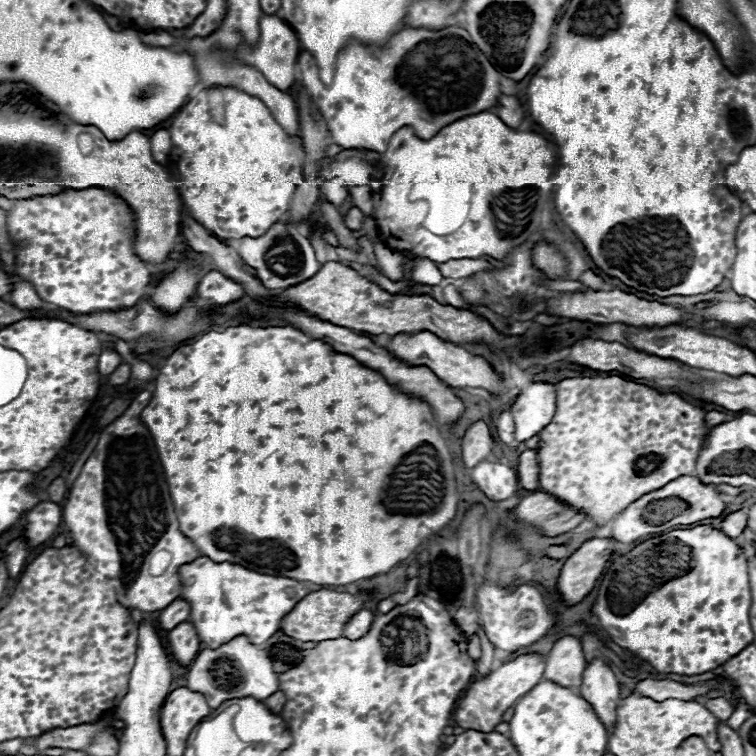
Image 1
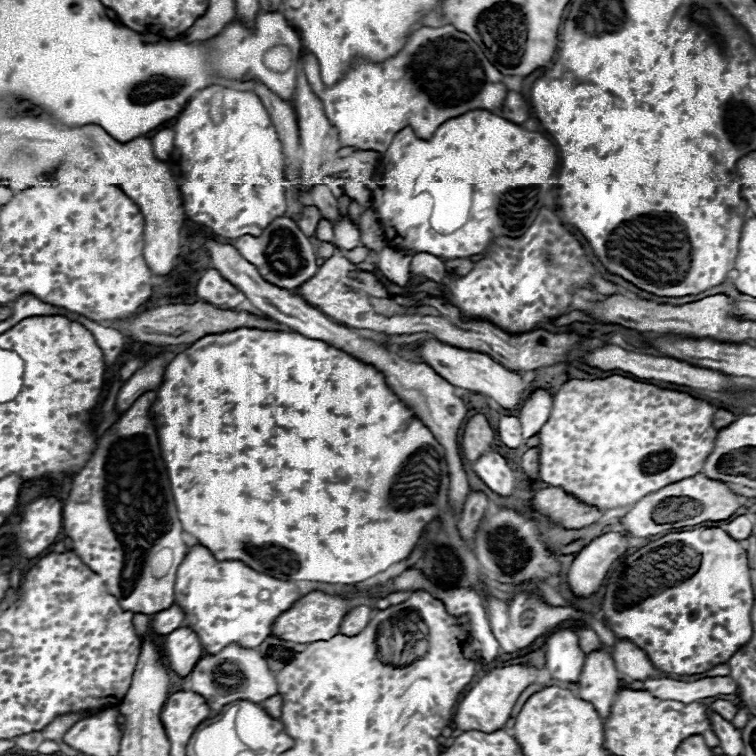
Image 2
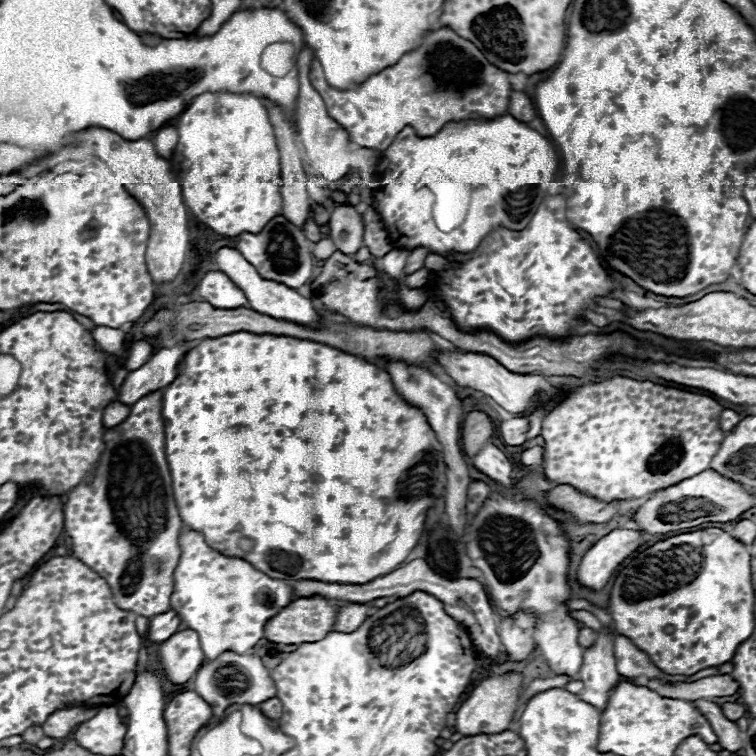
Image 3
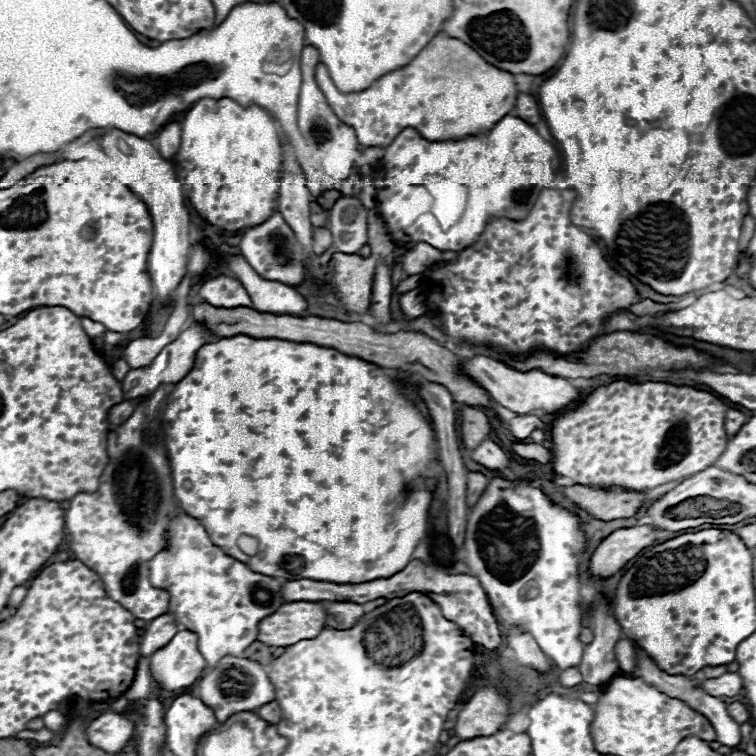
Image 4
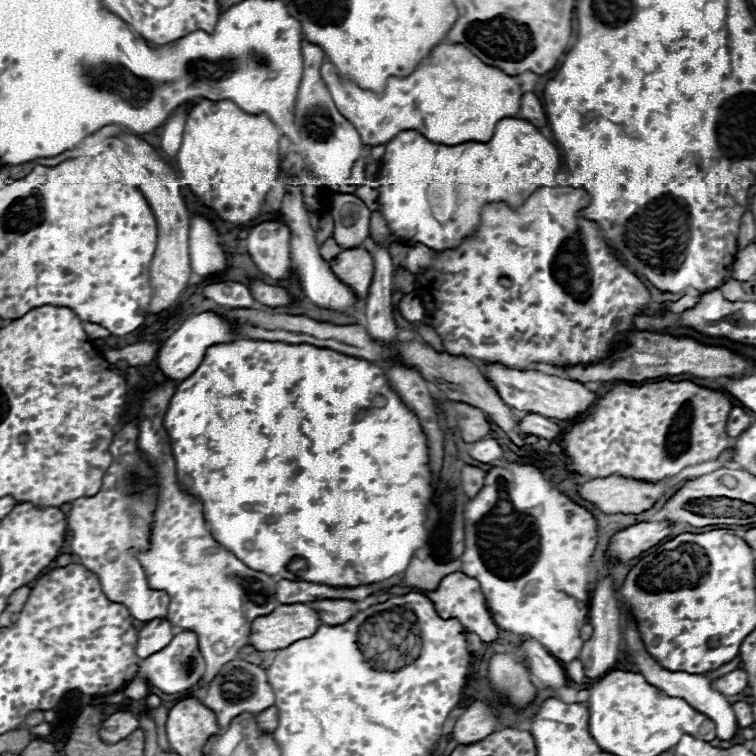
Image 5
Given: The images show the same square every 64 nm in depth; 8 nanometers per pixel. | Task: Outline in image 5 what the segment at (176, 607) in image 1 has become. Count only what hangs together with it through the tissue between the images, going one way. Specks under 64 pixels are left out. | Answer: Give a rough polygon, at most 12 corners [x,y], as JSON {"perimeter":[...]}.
{"perimeter":[[152,620],[138,632],[136,654],[148,658],[170,640],[172,624]]}

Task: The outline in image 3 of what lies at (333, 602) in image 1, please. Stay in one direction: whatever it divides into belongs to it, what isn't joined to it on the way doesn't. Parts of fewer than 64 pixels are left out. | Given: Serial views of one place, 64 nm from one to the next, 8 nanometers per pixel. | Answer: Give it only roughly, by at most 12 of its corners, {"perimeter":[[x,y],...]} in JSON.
{"perimeter":[[298,598],[268,620],[276,644],[316,642],[332,630],[336,604]]}

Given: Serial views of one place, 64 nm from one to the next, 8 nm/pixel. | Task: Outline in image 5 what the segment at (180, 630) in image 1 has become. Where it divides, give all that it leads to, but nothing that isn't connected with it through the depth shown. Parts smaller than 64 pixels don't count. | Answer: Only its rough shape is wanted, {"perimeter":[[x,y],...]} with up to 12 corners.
{"perimeter":[[180,632],[140,660],[138,678],[166,694],[202,680],[198,636]]}

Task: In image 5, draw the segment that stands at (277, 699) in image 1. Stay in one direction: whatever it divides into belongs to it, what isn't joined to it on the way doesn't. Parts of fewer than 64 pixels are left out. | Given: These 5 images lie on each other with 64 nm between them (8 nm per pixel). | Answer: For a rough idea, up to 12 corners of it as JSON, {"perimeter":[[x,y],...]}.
{"perimeter":[[274,706],[256,716],[262,734],[272,734],[278,726]]}

